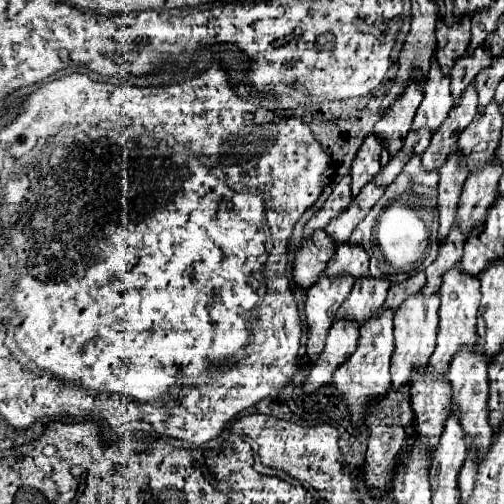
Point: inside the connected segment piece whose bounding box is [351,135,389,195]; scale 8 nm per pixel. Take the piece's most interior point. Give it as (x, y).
(368, 161)

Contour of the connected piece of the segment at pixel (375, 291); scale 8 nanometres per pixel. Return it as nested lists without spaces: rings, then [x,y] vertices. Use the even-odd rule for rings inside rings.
[[[365,275],[363,279],[355,279],[355,285],[349,293],[349,299],[339,307],[337,317],[339,319],[355,319],[365,321],[375,311],[381,309],[387,297],[387,289],[391,287],[389,279],[377,279],[371,275]]]

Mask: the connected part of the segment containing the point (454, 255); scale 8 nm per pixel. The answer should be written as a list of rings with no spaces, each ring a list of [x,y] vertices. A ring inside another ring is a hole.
[[[457,223],[451,227],[449,235],[439,243],[439,255],[437,259],[425,269],[427,275],[427,285],[423,287],[425,295],[431,295],[433,291],[439,291],[441,287],[441,277],[447,269],[453,267],[463,255],[463,239],[461,239],[461,229],[457,229]]]

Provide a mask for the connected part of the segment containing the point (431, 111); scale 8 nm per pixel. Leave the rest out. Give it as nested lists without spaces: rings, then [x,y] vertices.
[[[433,57],[425,85],[425,97],[413,119],[413,129],[427,127],[431,131],[437,131],[451,107],[453,107],[453,95],[449,91],[449,75],[441,71],[437,57]]]

